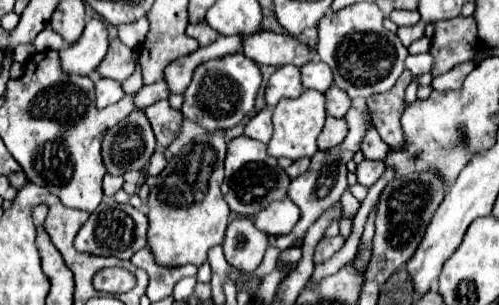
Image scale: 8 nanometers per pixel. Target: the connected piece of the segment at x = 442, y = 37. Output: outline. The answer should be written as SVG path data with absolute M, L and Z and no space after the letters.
M456 16L452 20L438 20L434 24L434 36L430 54L434 58L434 66L430 70L432 76L440 76L450 72L462 62L472 60L478 52L478 36L476 36L476 20L474 16Z

